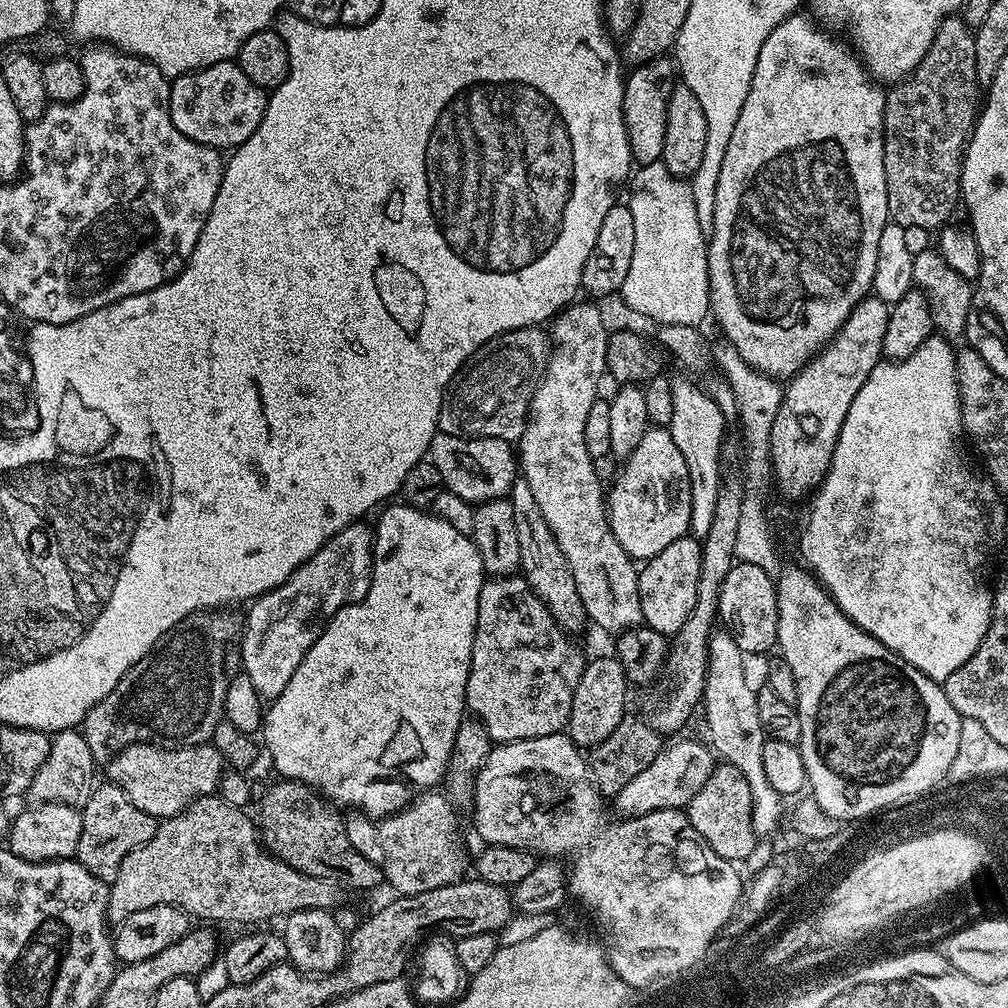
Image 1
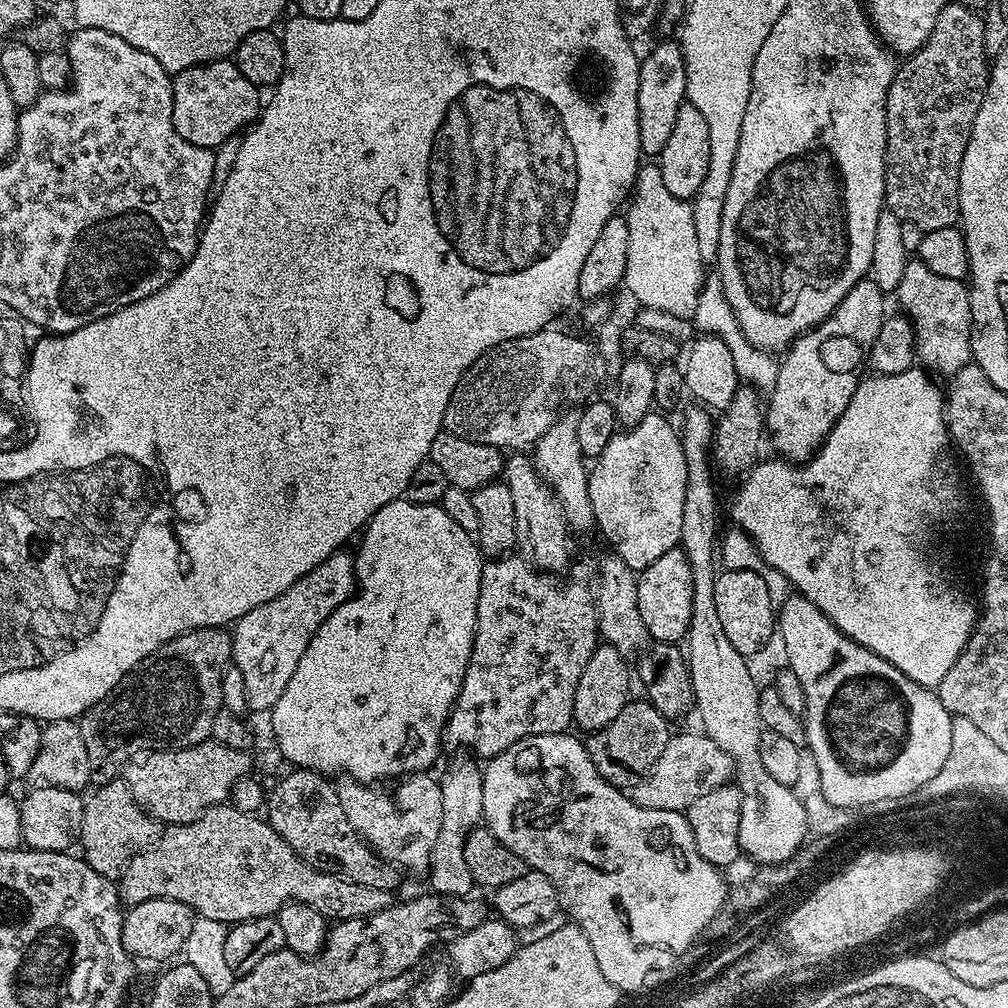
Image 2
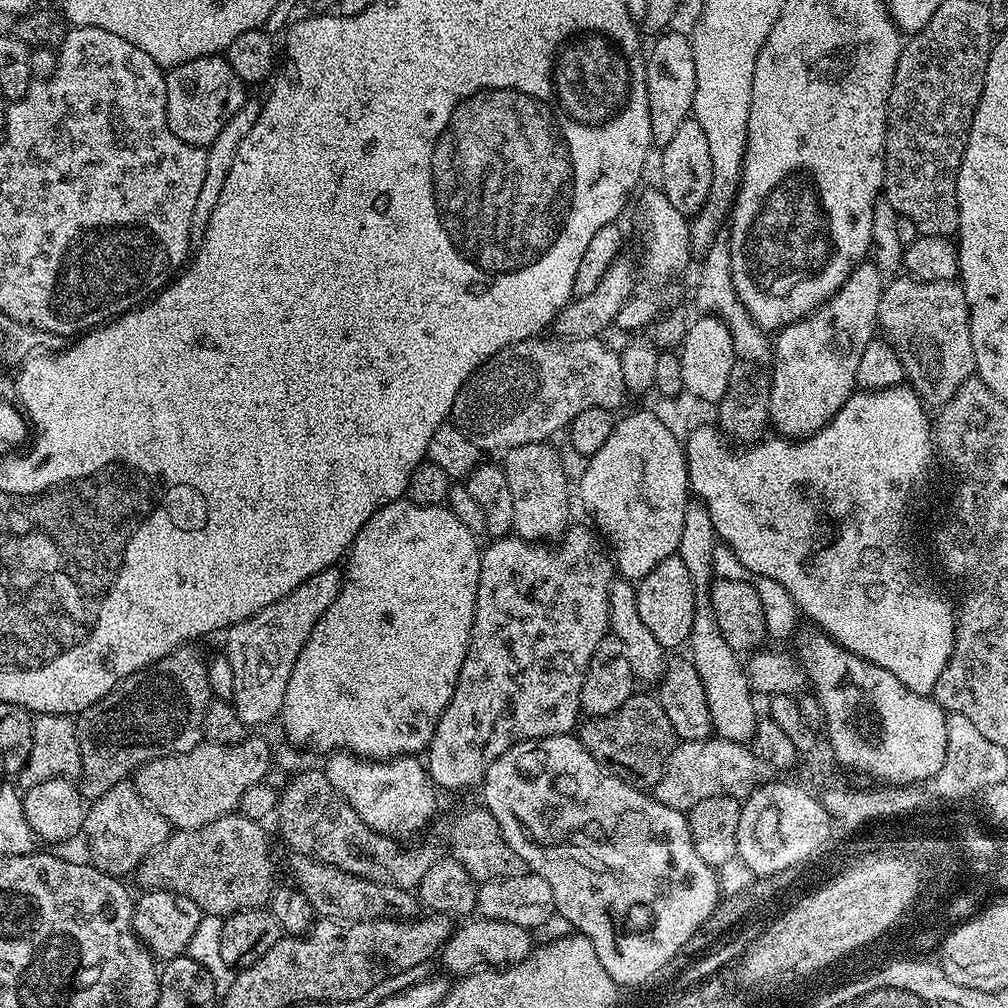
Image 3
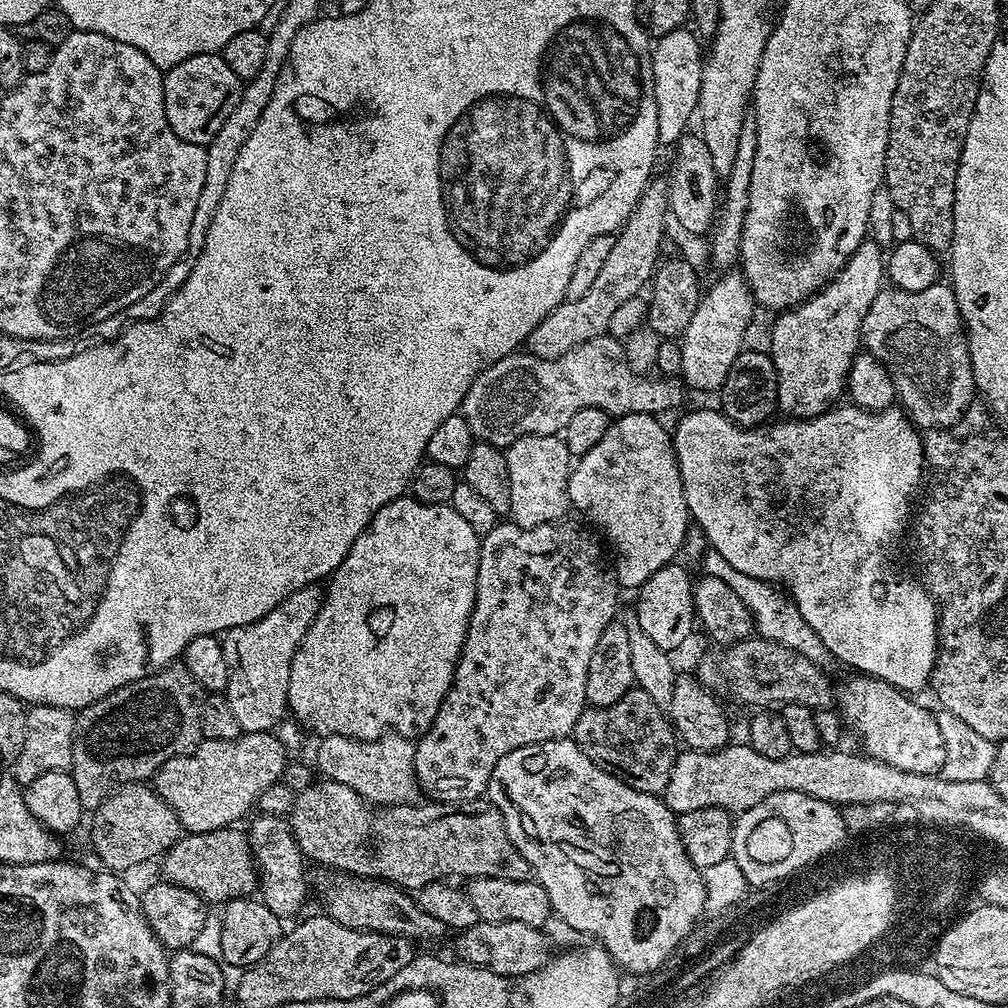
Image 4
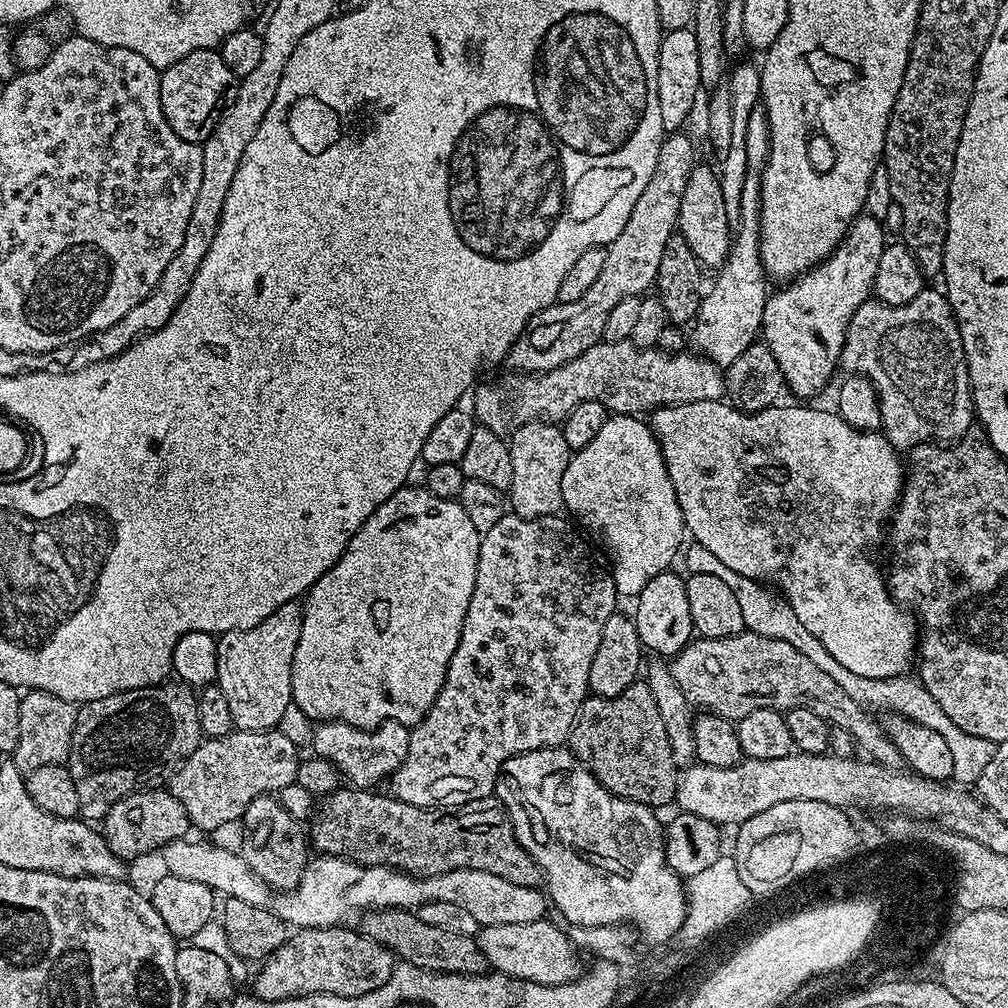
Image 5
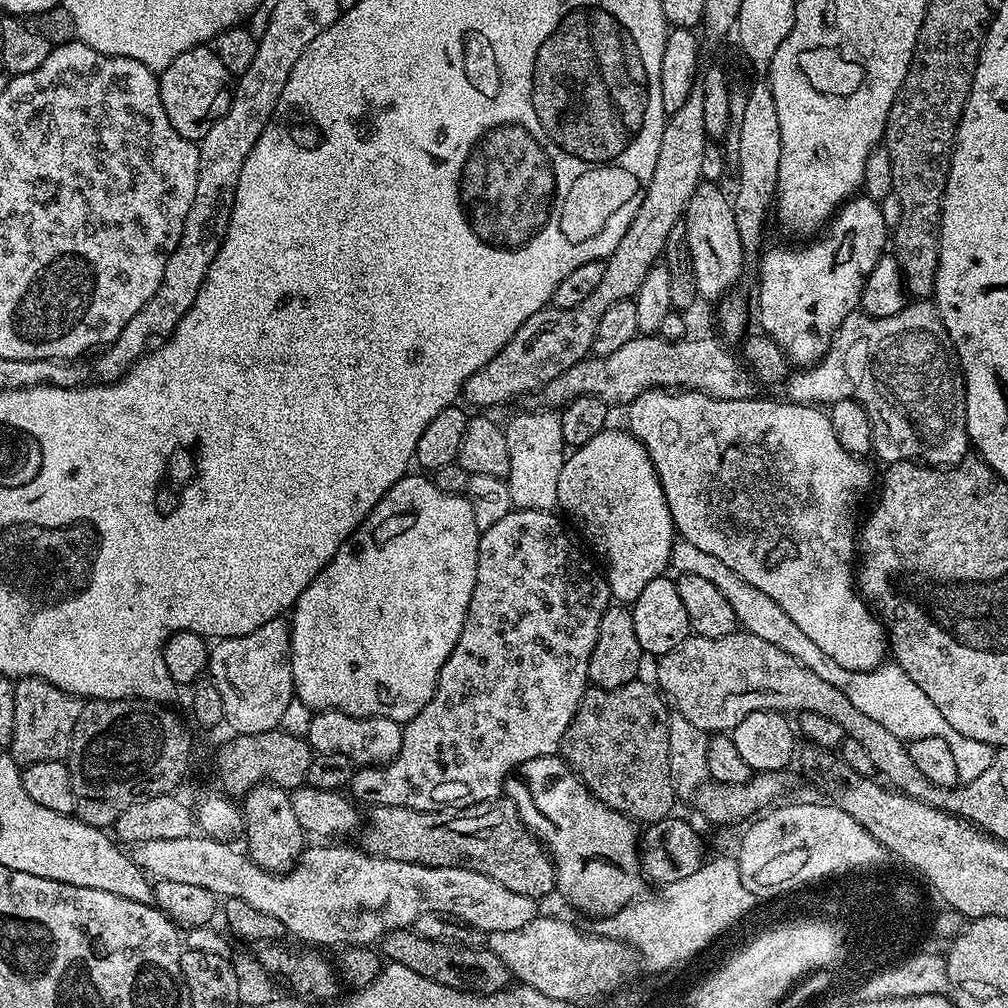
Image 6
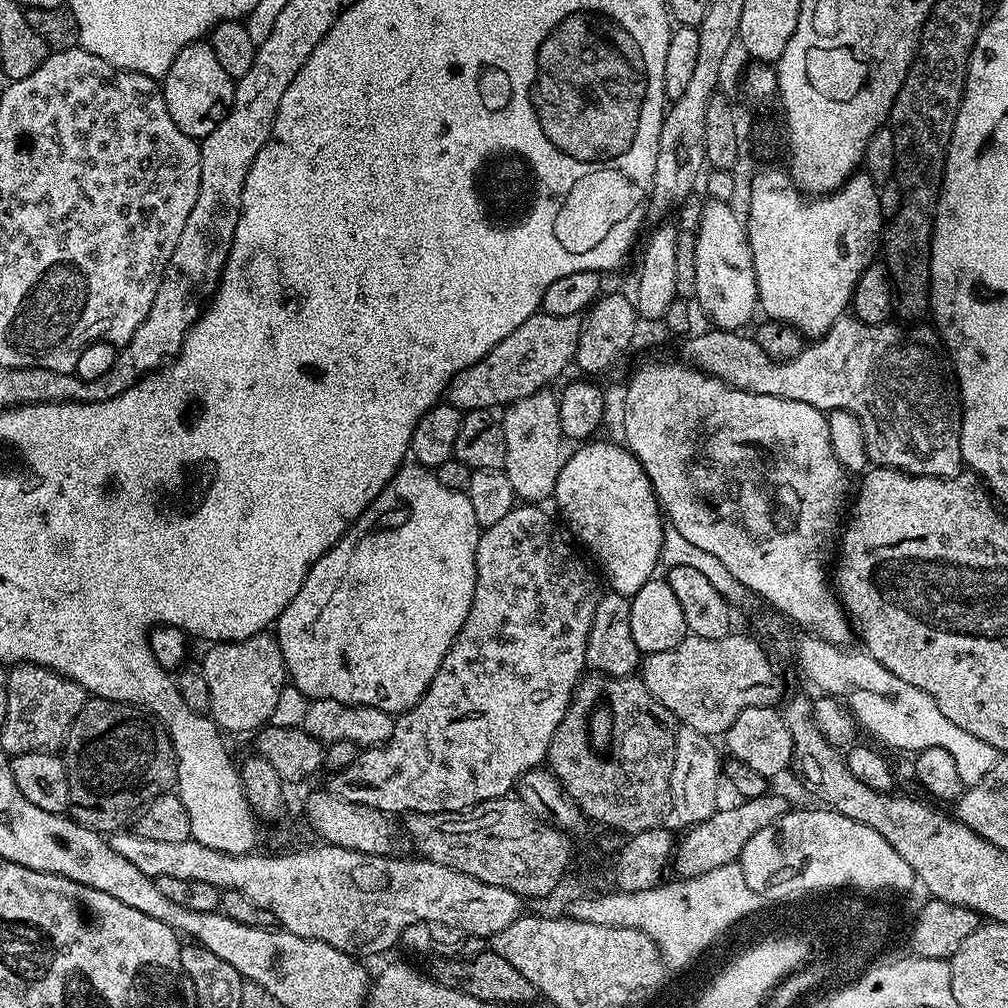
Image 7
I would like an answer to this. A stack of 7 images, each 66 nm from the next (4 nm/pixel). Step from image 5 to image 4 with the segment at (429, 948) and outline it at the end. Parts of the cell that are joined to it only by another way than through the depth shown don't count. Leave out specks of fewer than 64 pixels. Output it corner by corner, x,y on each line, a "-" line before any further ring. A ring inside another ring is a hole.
333,875
324,892
327,915
347,928
362,928
366,932
385,932
391,936
404,936
413,942
419,940
440,940
446,929
438,918
430,918
405,889
387,882
377,882
358,876

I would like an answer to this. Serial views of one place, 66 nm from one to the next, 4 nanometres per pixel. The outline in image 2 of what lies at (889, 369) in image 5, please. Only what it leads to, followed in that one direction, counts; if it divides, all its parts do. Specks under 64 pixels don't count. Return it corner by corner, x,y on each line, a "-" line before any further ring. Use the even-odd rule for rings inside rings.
912,258
894,293
904,307
901,308
903,315
911,320
916,332
916,360
925,369
937,368
944,378
951,378
972,360
972,311
968,290
965,281
942,278
942,274
934,274
919,258

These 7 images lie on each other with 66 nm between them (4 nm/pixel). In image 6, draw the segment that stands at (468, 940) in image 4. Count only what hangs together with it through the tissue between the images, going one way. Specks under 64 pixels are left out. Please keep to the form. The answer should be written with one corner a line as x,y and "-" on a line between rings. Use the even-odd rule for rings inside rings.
537,915
536,919
526,922
522,930
487,933
486,946
502,958
509,973
515,979
517,976
523,987
538,990
546,994
546,998
558,998
576,1006
579,1000
615,993
628,972
630,954
623,943
597,934
583,936
576,927
575,923

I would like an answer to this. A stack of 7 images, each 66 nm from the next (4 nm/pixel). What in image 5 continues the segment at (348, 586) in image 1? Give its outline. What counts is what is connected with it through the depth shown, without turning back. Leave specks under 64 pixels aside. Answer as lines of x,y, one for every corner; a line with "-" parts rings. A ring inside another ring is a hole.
299,603
283,604
270,614
258,626
250,626
250,630
234,630
225,632
216,641
218,650
218,674
216,684
226,694
226,703
230,706
232,723
241,732
267,732
279,725
286,706
292,702
292,663
294,650
298,646
298,634
302,630
304,610

